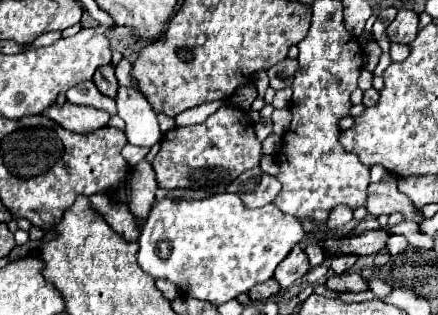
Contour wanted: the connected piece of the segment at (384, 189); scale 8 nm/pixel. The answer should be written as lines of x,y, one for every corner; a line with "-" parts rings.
377,182
369,184
367,188
367,202
365,202
367,212
377,218
381,214
391,214
391,212
401,212
405,220
421,222
421,214
411,206
411,200
397,190
397,182

